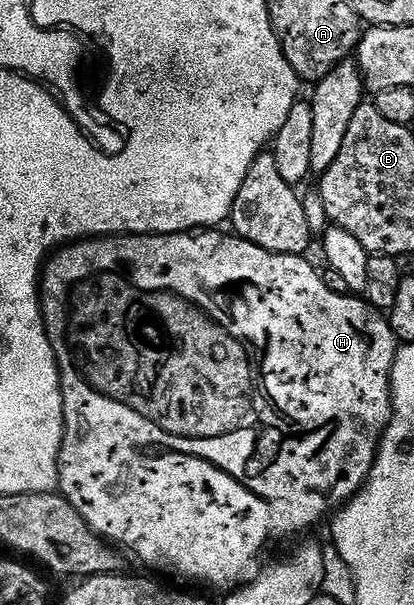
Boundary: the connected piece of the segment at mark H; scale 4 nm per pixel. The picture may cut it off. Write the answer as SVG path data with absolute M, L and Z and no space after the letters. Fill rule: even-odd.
M203 229L198 233L180 233L178 235L112 235L68 243L58 248L46 260L41 274L39 298L43 305L41 326L47 331L47 342L53 345L53 353L59 366L59 380L63 386L63 448L59 458L58 485L58 490L63 498L70 501L73 509L77 509L77 513L81 513L88 529L95 535L124 552L132 551L141 562L147 563L150 561L151 551L176 551L179 554L180 561L183 562L175 567L177 578L188 579L191 583L204 583L207 587L238 589L244 586L252 577L259 574L261 570L259 558L262 557L263 550L266 549L267 542L270 539L291 539L294 535L299 535L302 531L317 526L323 518L326 520L332 512L342 507L367 484L367 478L373 469L375 458L379 452L379 440L382 439L387 423L391 420L391 370L395 360L397 340L391 331L390 322L385 318L384 312L376 311L367 302L366 298L330 292L328 286L325 285L322 274L317 269L315 272L314 265L309 261L310 258L301 255L275 255L271 251L253 245L248 239L239 238L234 233L222 235L221 232L222 230L219 229ZM154 443L159 447L168 447L171 451L180 451L183 455L192 455L195 459L186 459L183 455L163 455L160 459L154 459L151 455L142 455L139 452L139 447L151 447ZM226 474L232 475L241 486L248 487L253 494L260 495L263 499L258 499L255 495L247 495L244 499L234 499L231 496L231 479ZM187 483L191 486L192 493L199 495L199 499L203 503L187 503Z

